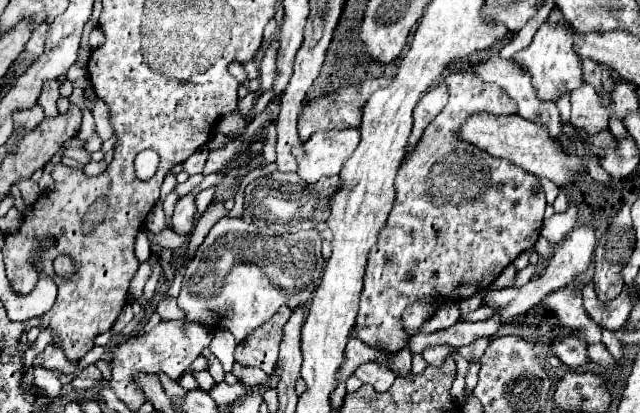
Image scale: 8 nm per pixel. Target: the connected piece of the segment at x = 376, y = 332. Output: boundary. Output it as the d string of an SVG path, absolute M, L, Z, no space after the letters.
M451 70L445 82L449 86L449 102L425 128L413 152L407 152L395 178L395 206L381 232L381 240L367 262L367 278L357 314L357 338L385 352L399 352L409 340L409 334L401 324L401 314L407 306L413 302L429 302L429 298L433 298L431 294L439 294L437 302L447 304L483 292L521 252L533 248L543 226L545 192L541 192L539 178L527 174L509 160L493 158L485 150L475 148L457 136L459 126L469 116L484 111L515 114L517 104L509 100L511 98L497 84L483 82L465 70Z

